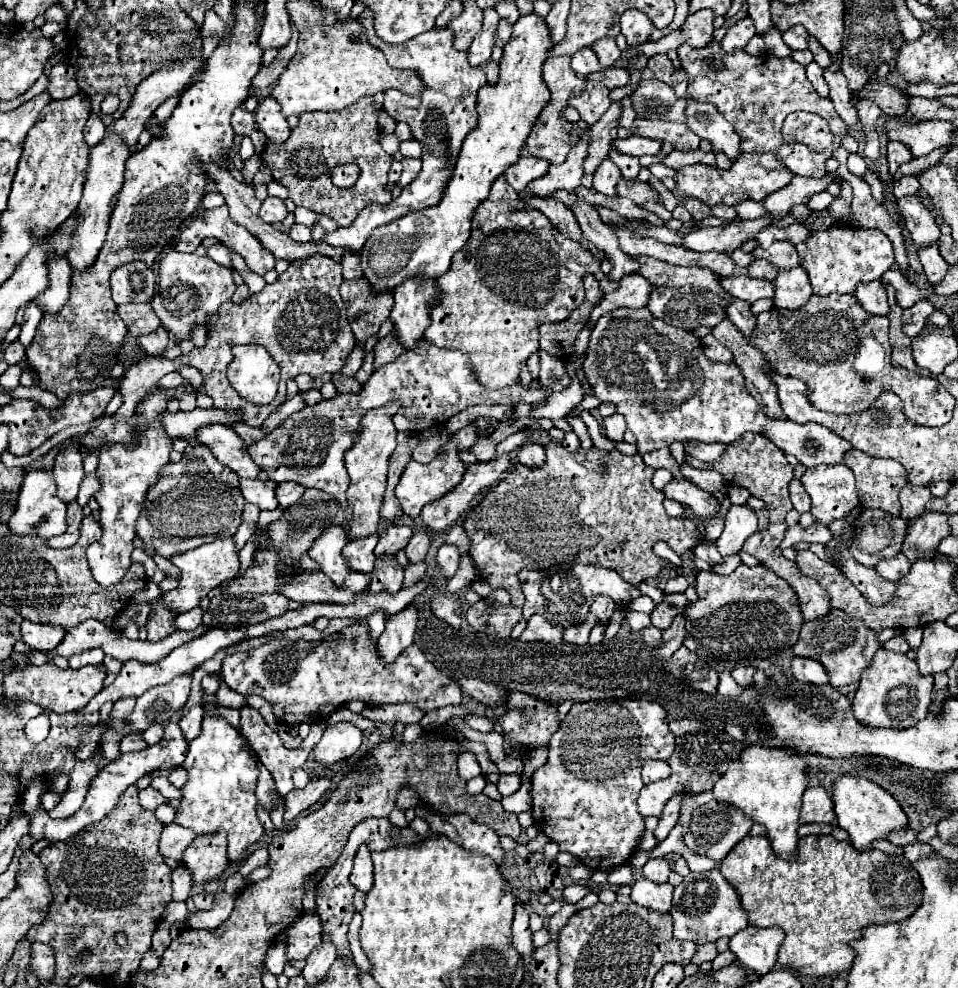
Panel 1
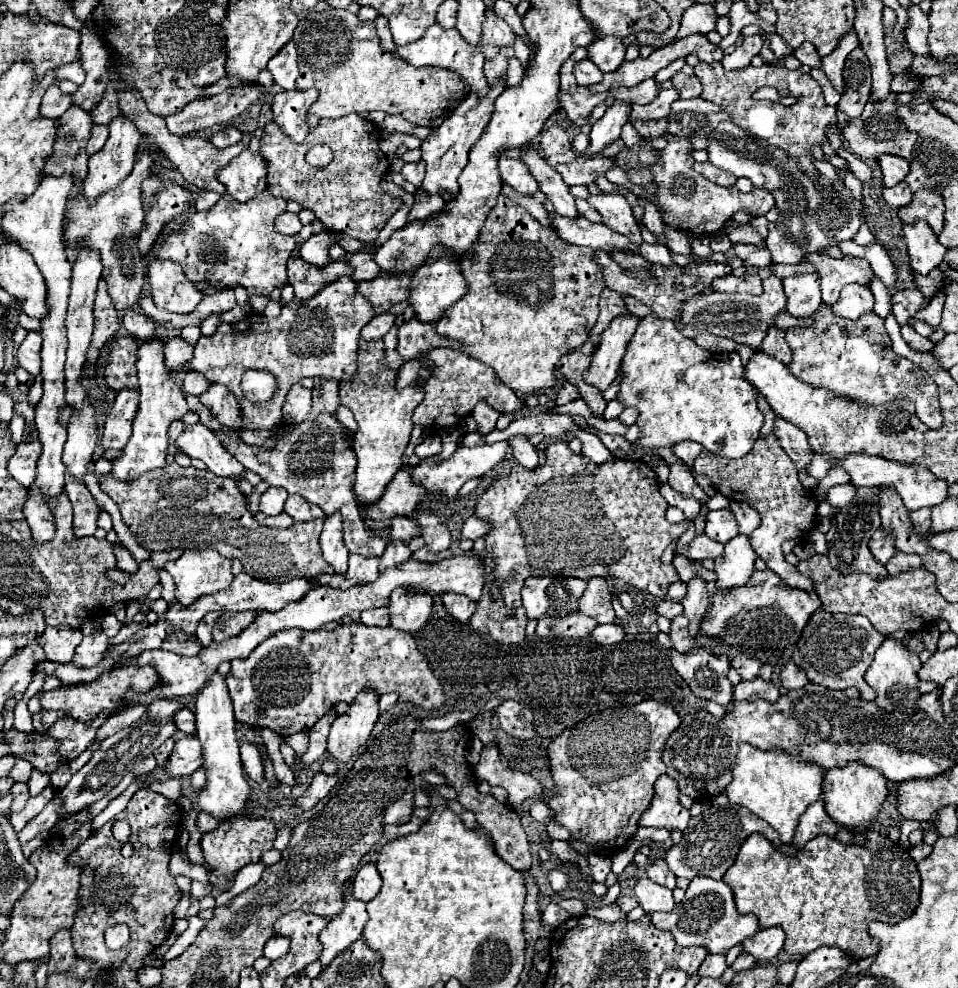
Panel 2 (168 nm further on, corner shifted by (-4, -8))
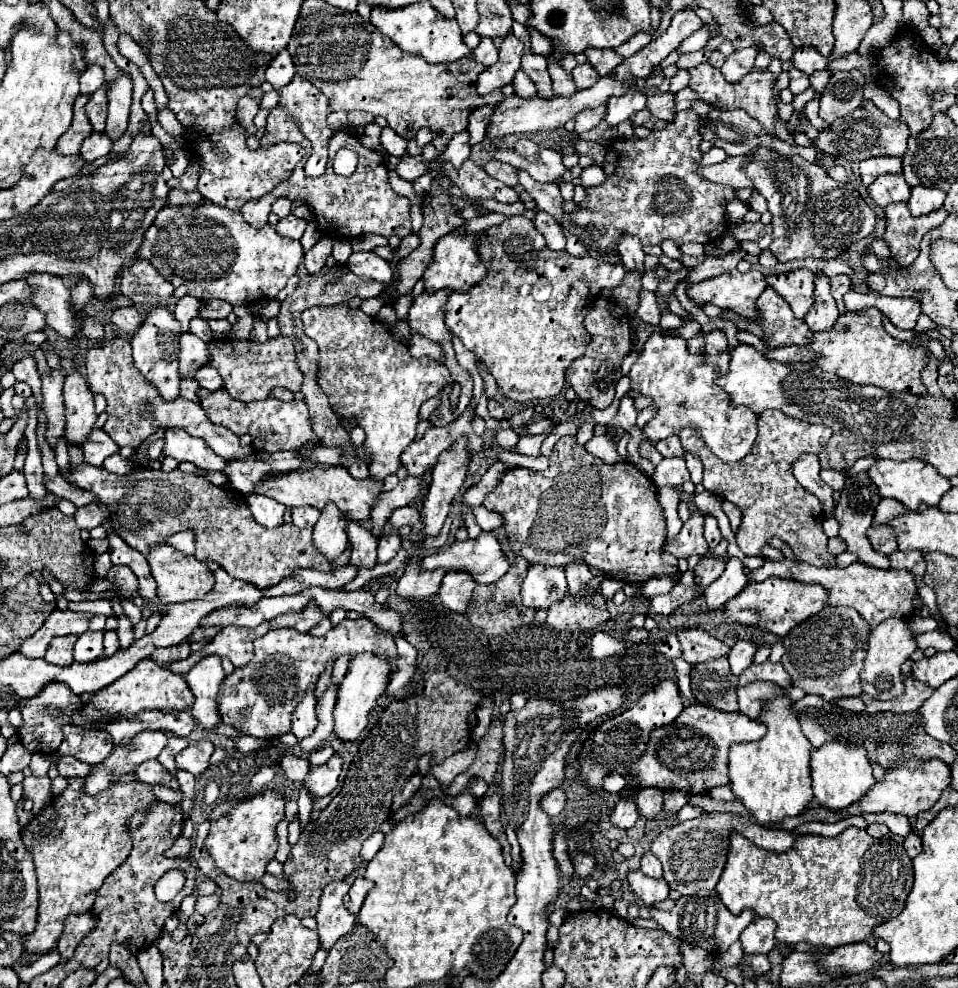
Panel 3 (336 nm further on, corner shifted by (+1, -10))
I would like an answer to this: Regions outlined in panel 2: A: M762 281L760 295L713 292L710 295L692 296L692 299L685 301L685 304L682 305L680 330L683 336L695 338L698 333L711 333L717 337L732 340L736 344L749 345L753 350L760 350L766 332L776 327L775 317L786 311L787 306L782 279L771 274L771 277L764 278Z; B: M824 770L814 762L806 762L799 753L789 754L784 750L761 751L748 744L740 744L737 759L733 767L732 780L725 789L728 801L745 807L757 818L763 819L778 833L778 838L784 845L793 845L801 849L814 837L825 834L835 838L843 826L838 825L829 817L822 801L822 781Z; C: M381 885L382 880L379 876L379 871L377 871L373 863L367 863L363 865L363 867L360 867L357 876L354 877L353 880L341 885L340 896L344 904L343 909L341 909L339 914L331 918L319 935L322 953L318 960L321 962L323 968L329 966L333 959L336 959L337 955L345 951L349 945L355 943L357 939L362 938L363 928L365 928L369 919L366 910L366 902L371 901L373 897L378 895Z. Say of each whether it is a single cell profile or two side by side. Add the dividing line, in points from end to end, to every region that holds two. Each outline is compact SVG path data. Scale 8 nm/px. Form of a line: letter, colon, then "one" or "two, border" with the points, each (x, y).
A: one
B: two, border (821, 800), (813, 802), (800, 815), (792, 841), (789, 843)
C: two, border (351, 881), (352, 895), (365, 902)

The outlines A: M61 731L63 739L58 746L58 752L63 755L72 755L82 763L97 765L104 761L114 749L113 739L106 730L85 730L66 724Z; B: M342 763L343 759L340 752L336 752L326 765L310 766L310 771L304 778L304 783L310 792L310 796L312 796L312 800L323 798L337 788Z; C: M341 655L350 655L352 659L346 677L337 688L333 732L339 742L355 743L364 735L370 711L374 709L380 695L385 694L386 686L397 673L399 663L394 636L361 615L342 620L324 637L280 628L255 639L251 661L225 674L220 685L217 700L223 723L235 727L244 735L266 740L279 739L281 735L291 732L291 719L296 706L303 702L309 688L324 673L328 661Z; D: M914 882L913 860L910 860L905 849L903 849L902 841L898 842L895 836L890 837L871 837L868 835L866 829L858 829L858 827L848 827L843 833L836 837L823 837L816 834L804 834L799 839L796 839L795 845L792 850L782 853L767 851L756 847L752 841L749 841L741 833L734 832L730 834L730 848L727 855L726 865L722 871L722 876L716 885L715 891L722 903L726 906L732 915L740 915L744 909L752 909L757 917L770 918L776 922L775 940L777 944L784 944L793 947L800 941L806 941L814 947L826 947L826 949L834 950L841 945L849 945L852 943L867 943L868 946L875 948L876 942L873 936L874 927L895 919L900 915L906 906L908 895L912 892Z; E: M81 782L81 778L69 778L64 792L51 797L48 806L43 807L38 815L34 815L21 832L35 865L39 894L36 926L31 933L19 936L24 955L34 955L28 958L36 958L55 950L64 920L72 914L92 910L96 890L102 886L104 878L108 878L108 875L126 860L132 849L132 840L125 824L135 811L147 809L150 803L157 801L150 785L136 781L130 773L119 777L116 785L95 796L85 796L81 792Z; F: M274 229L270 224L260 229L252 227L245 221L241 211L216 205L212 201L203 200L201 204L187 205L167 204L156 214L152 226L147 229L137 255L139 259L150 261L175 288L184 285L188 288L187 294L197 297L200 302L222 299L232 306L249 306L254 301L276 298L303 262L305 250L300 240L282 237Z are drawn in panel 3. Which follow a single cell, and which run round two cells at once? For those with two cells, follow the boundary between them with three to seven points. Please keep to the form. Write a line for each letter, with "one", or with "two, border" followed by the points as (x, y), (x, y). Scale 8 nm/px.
A: one
B: one
C: two, border (352, 658), (360, 652), (381, 655), (387, 661), (390, 678)
D: one
E: one
F: one

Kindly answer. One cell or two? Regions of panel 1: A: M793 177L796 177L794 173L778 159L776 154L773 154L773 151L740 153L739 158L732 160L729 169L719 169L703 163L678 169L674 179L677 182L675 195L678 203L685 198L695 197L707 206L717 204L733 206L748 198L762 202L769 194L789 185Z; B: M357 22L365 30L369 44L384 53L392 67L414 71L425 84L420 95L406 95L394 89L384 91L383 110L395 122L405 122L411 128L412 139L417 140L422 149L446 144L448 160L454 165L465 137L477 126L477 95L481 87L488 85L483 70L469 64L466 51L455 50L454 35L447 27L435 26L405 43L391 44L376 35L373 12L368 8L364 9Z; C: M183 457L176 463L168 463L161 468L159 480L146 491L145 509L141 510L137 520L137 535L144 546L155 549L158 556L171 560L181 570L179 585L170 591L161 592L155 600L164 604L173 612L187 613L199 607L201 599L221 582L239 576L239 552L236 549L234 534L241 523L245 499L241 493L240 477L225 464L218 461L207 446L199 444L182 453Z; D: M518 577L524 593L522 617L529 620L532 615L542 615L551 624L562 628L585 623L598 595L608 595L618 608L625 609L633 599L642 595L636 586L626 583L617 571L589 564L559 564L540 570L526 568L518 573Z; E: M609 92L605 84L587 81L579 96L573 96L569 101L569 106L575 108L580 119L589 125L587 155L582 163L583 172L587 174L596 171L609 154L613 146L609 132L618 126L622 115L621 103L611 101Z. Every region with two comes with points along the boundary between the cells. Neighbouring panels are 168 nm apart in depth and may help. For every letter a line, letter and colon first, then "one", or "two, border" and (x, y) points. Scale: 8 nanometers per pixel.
A: one
B: one
C: two, border (233, 535), (218, 536), (195, 548), (175, 554), (169, 559)
D: one
E: two, border (614, 102), (601, 115), (589, 126)

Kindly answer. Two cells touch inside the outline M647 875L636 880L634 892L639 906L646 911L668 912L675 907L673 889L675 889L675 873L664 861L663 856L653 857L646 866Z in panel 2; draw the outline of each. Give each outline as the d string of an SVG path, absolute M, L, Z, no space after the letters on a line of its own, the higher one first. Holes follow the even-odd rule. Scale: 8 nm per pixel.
M657 856L653 857L649 865L646 866L646 869L646 876L648 876L651 881L666 887L666 889L675 889L675 880L677 877L675 873L672 873L671 869L669 869L663 856L659 856L659 859L657 859Z
M648 876L636 880L634 892L639 906L646 911L646 914L655 911L668 912L675 907L672 889L654 883Z

